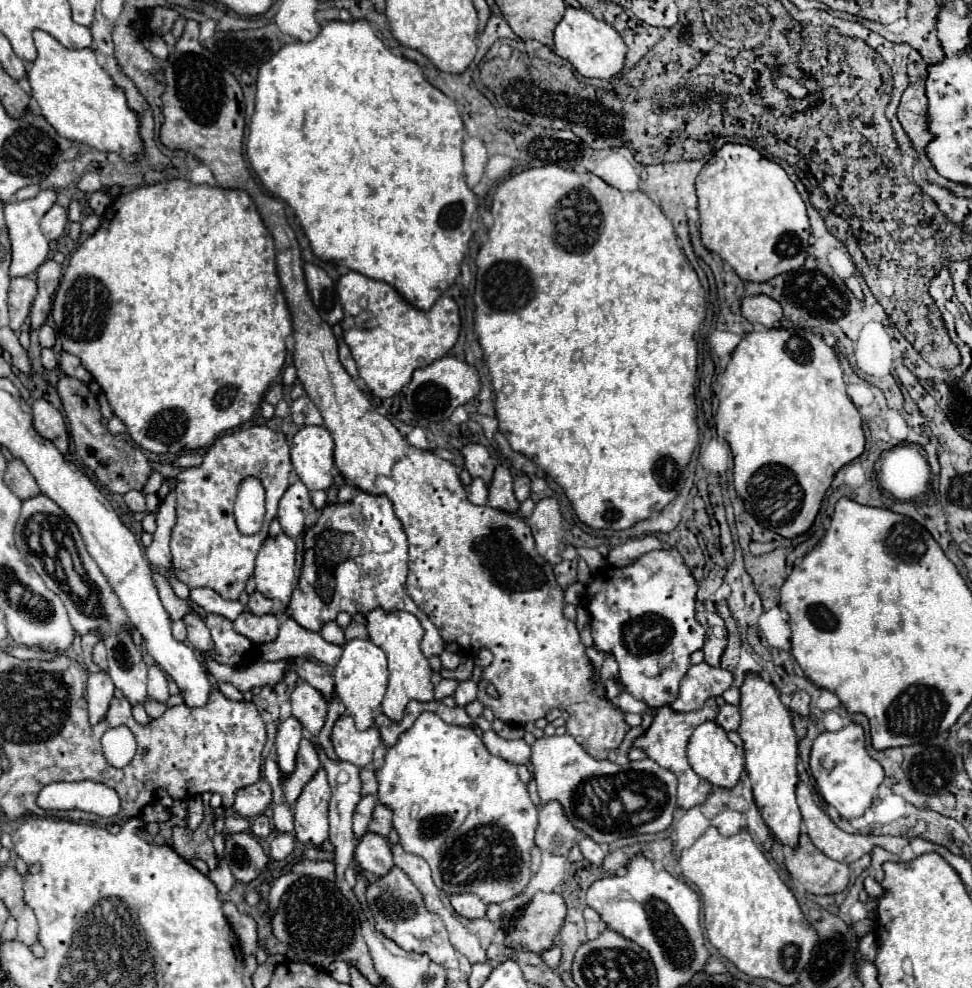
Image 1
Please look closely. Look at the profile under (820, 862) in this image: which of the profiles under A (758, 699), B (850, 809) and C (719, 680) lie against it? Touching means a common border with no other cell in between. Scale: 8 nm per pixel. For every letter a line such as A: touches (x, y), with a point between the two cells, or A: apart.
A: touches (798, 842)
B: apart
C: apart

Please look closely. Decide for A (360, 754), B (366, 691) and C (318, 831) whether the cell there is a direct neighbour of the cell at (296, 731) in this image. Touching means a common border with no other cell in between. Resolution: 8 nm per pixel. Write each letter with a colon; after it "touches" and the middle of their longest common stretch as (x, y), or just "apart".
A: apart
B: apart
C: apart

